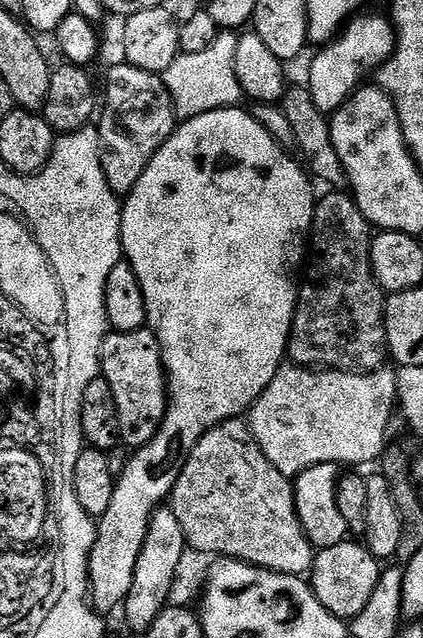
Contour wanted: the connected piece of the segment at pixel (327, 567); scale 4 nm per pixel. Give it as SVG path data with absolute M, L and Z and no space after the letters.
M355 539L337 543L333 547L325 547L315 554L315 562L311 565L309 584L317 595L317 599L334 615L344 619L353 619L365 611L365 603L373 596L377 588L381 562L367 549L366 544L359 545Z

